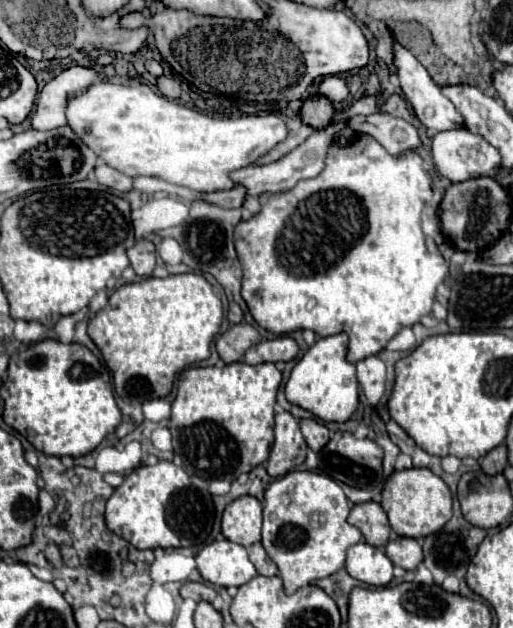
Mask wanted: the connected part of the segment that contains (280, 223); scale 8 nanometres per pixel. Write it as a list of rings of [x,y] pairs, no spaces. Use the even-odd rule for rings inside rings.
[[[417,118],[413,125],[419,132],[422,146],[407,149],[399,157],[393,157],[365,133],[357,135],[357,139],[347,147],[331,143],[325,167],[317,177],[303,179],[283,193],[261,193],[261,211],[251,219],[237,223],[235,251],[243,267],[241,293],[251,315],[263,329],[275,335],[297,329],[311,329],[321,337],[347,333],[347,361],[351,363],[377,355],[385,345],[392,351],[408,350],[412,337],[394,338],[399,329],[397,334],[402,334],[400,332],[405,328],[412,329],[416,347],[429,336],[449,333],[446,322],[449,284],[455,282],[467,253],[472,252],[459,251],[454,245],[452,248],[440,229],[438,205],[450,183],[447,181],[444,189],[433,191],[432,138]],[[439,242],[445,242],[445,258],[441,254],[444,248],[439,247]],[[423,315],[437,317],[439,323],[432,331],[421,323]]]

